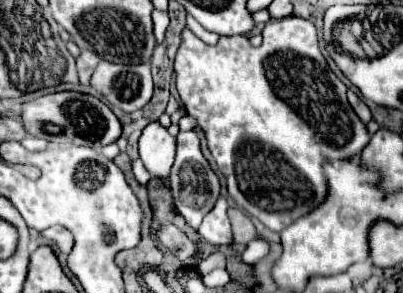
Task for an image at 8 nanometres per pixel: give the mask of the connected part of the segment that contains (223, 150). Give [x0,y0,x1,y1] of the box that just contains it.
[174,16,370,232]

